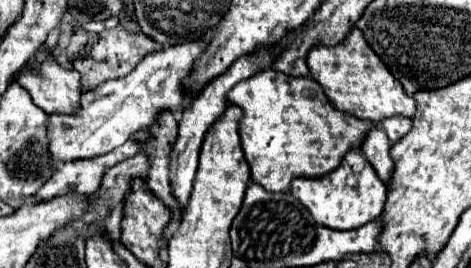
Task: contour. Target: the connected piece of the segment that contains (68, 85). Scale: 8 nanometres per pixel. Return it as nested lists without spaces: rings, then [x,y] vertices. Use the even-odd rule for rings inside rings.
[[[45,61],[37,75],[23,71],[17,81],[31,93],[33,103],[47,113],[71,115],[79,111],[83,85],[77,71],[69,71],[53,61]]]

